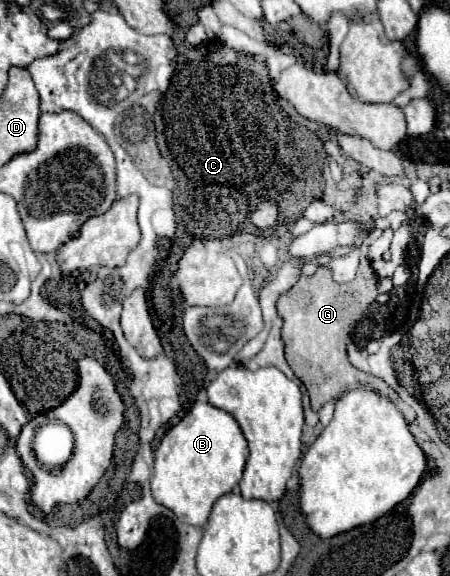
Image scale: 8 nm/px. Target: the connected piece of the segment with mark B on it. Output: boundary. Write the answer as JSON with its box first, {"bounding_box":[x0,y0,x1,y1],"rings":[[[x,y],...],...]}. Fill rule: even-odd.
{"bounding_box":[151,402,249,526],"rings":[[[195,402],[193,408],[185,414],[185,418],[163,436],[163,440],[159,442],[155,450],[155,466],[153,466],[153,478],[151,478],[153,498],[161,506],[173,510],[181,522],[191,526],[205,526],[215,500],[237,488],[243,476],[243,464],[247,462],[247,456],[249,456],[247,440],[239,424],[235,422],[235,418],[211,406],[209,402]]]}

